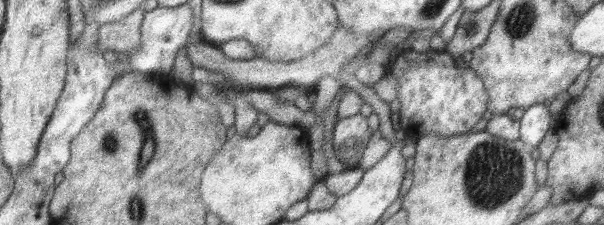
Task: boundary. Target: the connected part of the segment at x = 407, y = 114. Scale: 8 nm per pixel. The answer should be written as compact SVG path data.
M409 49L396 58L392 58L389 67L391 68L387 73L393 75L399 83L397 101L401 104L401 110L398 113L401 128L415 141L430 134L439 138L447 138L470 133L484 113L488 111L489 92L485 90L485 84L481 82L481 78L473 72L473 68L469 68L465 63L460 64L458 59L447 51L430 49L427 52L417 52Z

